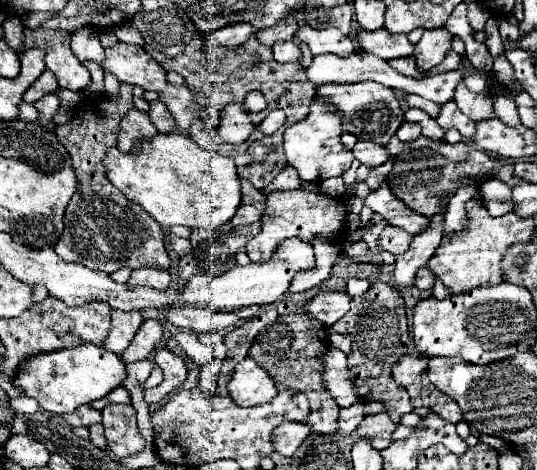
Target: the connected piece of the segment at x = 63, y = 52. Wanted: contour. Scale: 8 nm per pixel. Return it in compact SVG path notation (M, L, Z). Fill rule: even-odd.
M24 29L24 43L22 49L16 53L26 53L28 49L42 49L46 53L44 63L46 69L54 73L60 87L70 91L80 91L88 87L90 73L88 69L72 55L70 49L70 35L62 31L48 31L48 29Z

